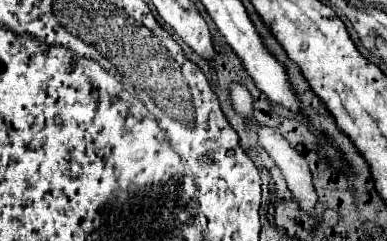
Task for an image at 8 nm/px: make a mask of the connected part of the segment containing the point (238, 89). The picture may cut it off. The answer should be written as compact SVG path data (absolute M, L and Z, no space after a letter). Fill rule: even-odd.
M232 84L230 86L230 94L232 94L232 102L234 102L234 110L240 112L244 118L252 118L252 96L246 90L246 86L242 84Z

